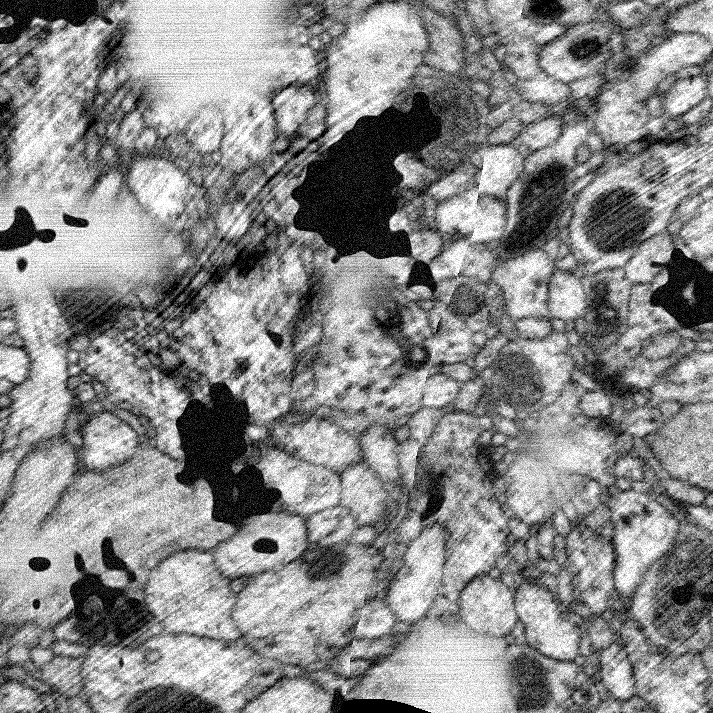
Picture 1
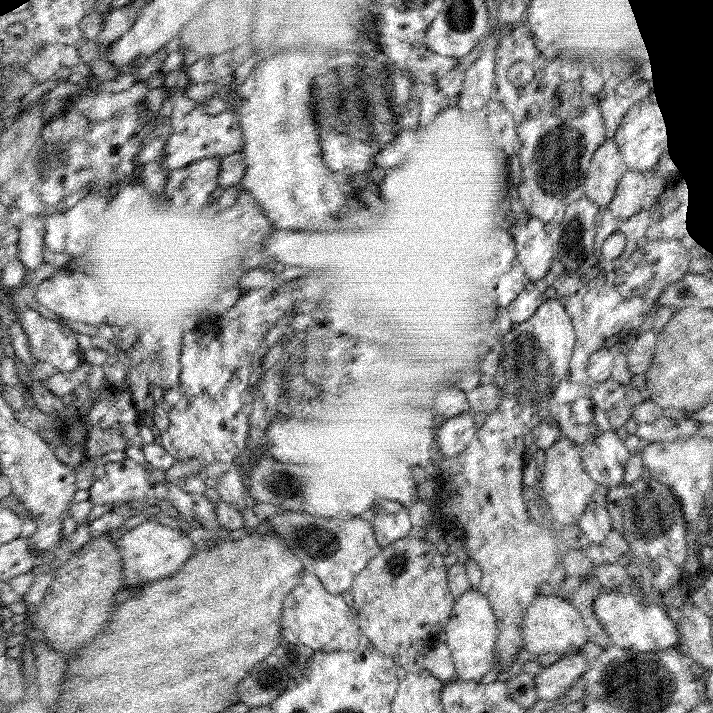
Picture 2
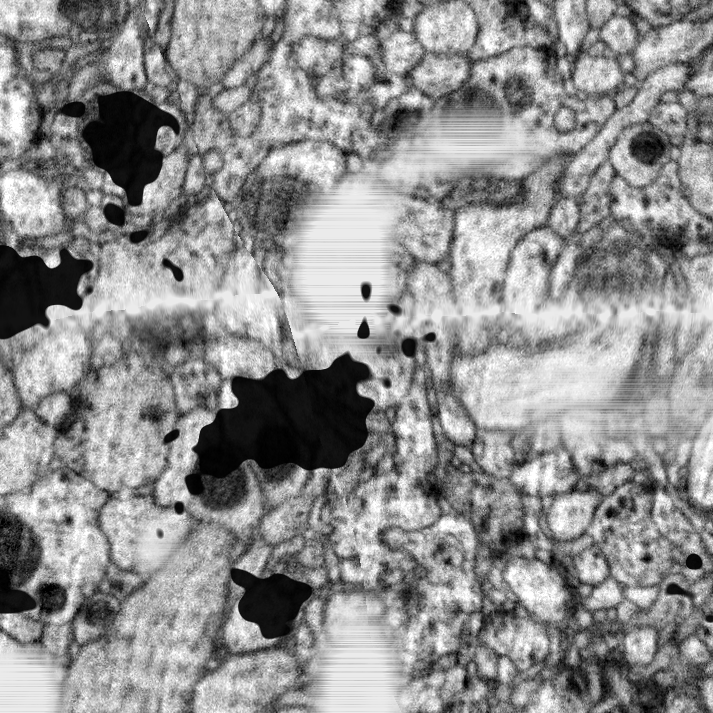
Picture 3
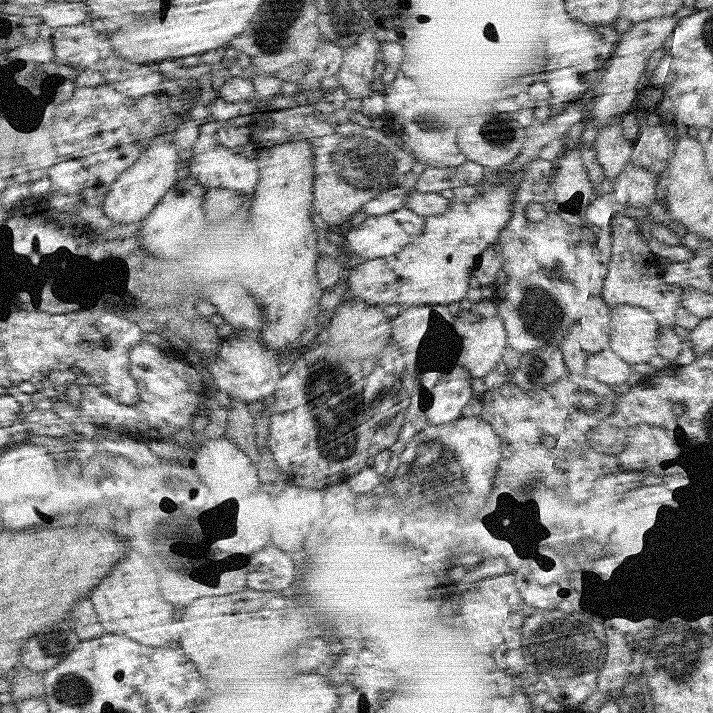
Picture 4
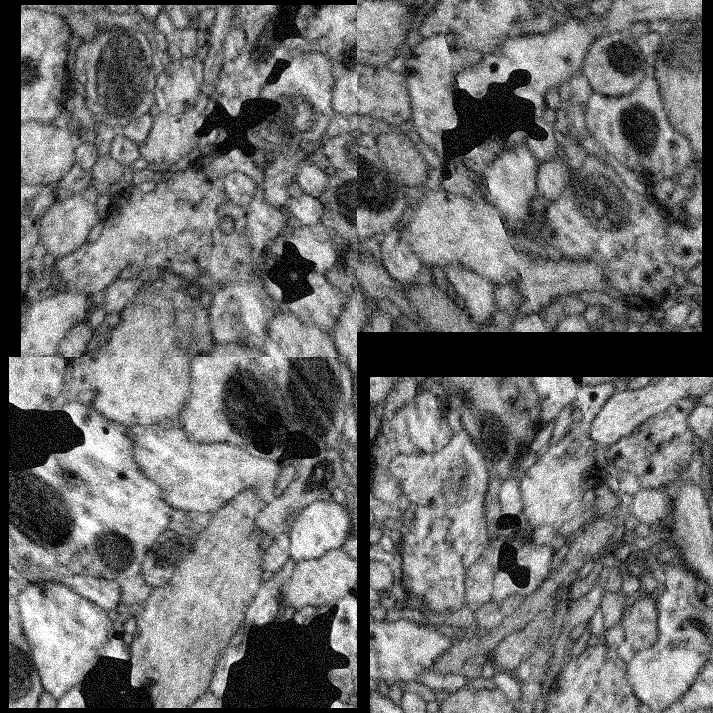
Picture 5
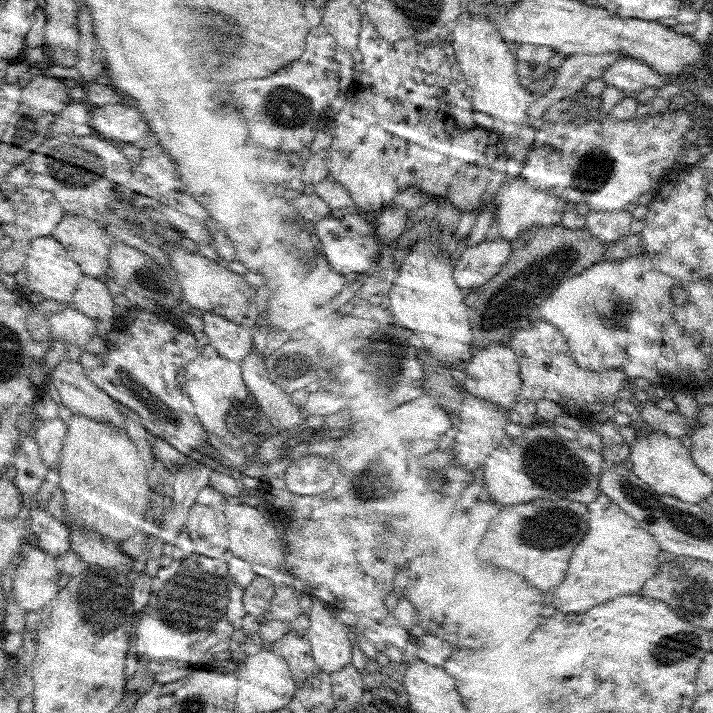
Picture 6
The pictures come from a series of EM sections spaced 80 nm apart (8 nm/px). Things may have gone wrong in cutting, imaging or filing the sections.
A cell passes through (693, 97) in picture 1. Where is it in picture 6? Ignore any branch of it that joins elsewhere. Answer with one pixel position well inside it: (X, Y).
(120, 124)

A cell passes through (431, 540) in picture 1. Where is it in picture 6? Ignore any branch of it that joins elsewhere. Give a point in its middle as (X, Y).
(431, 692)

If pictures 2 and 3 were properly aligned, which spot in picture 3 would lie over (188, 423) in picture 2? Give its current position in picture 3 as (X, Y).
(383, 548)

